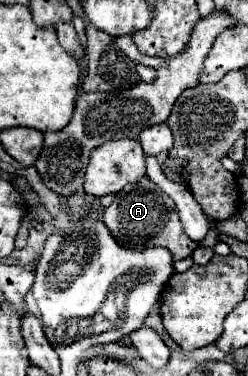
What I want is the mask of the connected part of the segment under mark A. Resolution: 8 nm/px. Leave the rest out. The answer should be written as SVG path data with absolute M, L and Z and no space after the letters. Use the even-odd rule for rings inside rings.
M142 182L142 184L128 184L116 198L114 202L104 210L104 224L108 226L110 234L122 248L132 248L132 250L146 250L154 246L164 246L172 252L174 262L184 260L192 256L196 246L213 248L218 242L218 231L212 228L204 240L197 244L192 242L186 234L184 228L178 220L178 212L174 206L174 200L166 200L164 192L158 190L152 182Z

